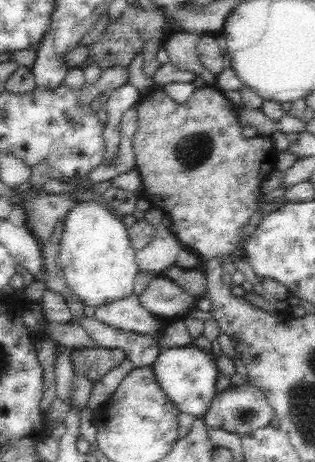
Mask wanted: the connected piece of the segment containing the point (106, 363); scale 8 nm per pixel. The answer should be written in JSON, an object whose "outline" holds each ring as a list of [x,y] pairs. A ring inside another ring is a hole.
{"outline":[[[94,347],[84,350],[73,349],[73,368],[78,375],[88,375],[94,384],[104,374],[119,366],[127,358],[120,348]]]}

